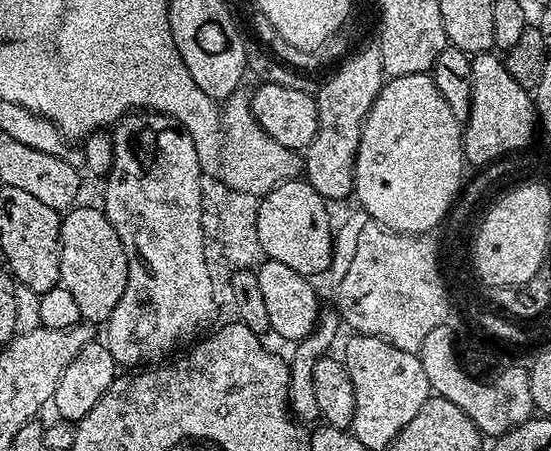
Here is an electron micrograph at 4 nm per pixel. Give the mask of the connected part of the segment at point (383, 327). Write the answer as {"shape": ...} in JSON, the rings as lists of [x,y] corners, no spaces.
{"shape":[[[360,210],[354,212],[354,222],[362,224],[357,228],[357,241],[353,244],[353,257],[350,258],[349,265],[346,266],[345,273],[341,276],[341,285],[337,288],[337,305],[335,305],[335,311],[348,327],[349,324],[353,327],[352,331],[354,333],[363,336],[374,336],[391,346],[395,346],[399,350],[420,353],[427,334],[431,334],[431,330],[435,330],[435,326],[446,323],[450,319],[449,312],[451,313],[450,290],[447,287],[446,277],[443,275],[443,260],[439,255],[439,248],[437,252],[437,244],[432,240],[434,237],[429,234],[392,232],[391,229],[383,227],[378,220],[368,219],[364,212]]]}

